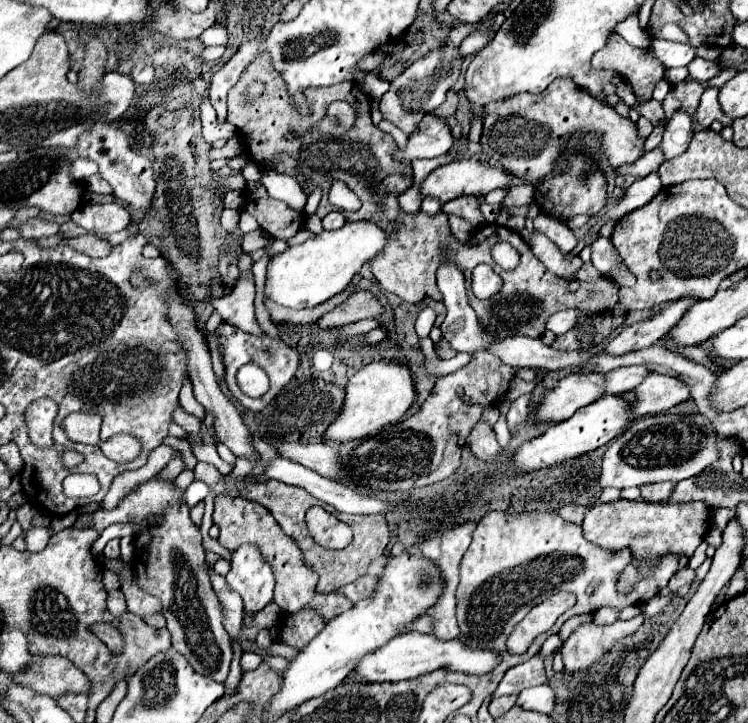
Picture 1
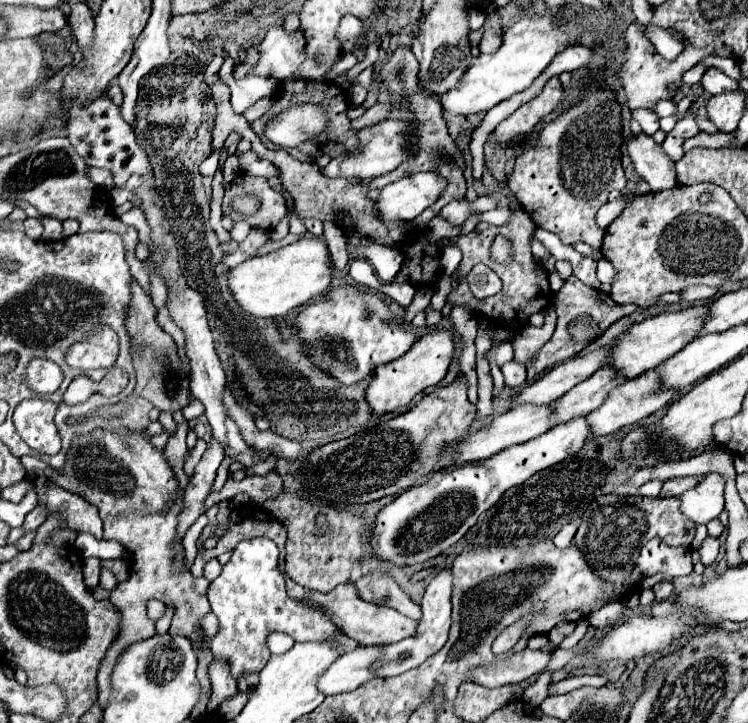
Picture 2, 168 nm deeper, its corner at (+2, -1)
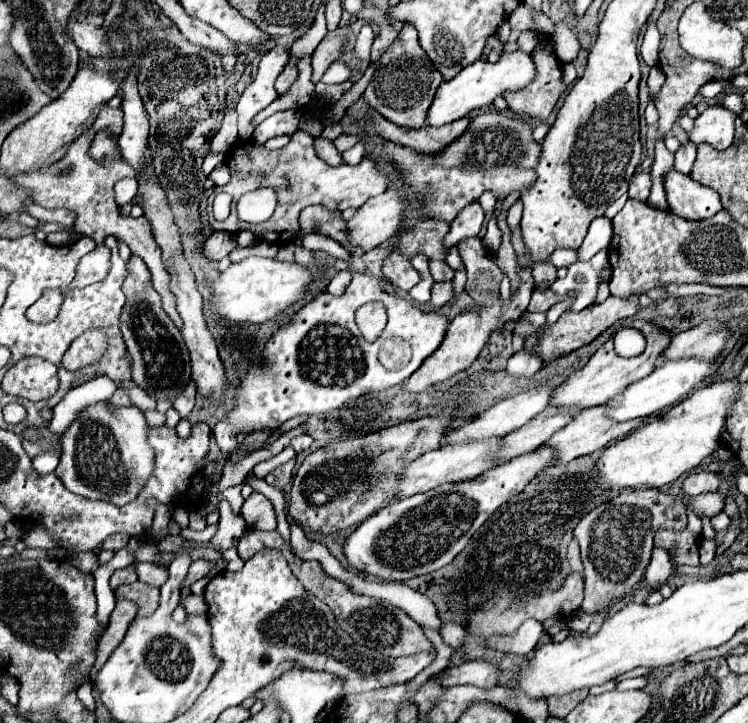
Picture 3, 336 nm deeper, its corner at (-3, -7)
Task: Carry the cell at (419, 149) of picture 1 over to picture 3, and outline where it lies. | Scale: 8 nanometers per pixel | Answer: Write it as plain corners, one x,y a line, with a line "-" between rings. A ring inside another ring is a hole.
297,130
293,134
293,140
281,148
281,150
267,150
265,146
257,146
255,142
241,142
235,144
229,154
225,164
231,170
231,180
225,186
217,186
213,190
213,194
207,198
207,210
211,210
211,200
217,192
229,192
233,196
233,208
231,214
225,222
217,222
215,218
209,216
209,224
213,228
225,228
233,234
241,232
241,230
251,230
253,234
261,236
265,232
275,232
275,234
297,234
299,232
299,214
303,208
307,206
325,206
327,210
347,210
347,208
359,208
363,202
367,202
367,198
379,196
389,188
389,178
381,172
377,160
371,160
369,156
363,158
363,162
359,166
329,166
325,164
313,148
313,136
307,132
-
259,186
271,186
277,194
277,208
271,216
271,220
263,222
263,224
245,224
243,220
237,218
237,200
251,192
257,190

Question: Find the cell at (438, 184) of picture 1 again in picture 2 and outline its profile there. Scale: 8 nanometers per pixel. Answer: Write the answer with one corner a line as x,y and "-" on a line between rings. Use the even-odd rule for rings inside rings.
418,172
406,176
380,190
376,208
388,222
410,222
440,198
446,184
446,178
442,178
438,172

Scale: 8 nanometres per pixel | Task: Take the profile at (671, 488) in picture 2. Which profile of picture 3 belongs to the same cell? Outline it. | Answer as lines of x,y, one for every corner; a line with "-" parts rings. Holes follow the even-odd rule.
697,472
697,474
689,474
683,480
683,492
687,496
697,496
703,492
717,492
721,486
721,476
717,472

